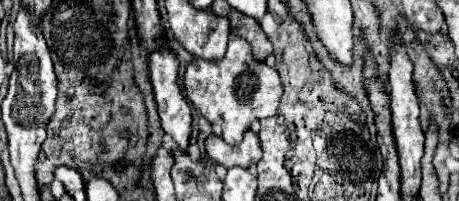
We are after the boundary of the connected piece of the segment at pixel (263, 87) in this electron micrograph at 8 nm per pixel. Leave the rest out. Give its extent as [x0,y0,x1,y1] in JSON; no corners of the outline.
[184,38,282,144]

